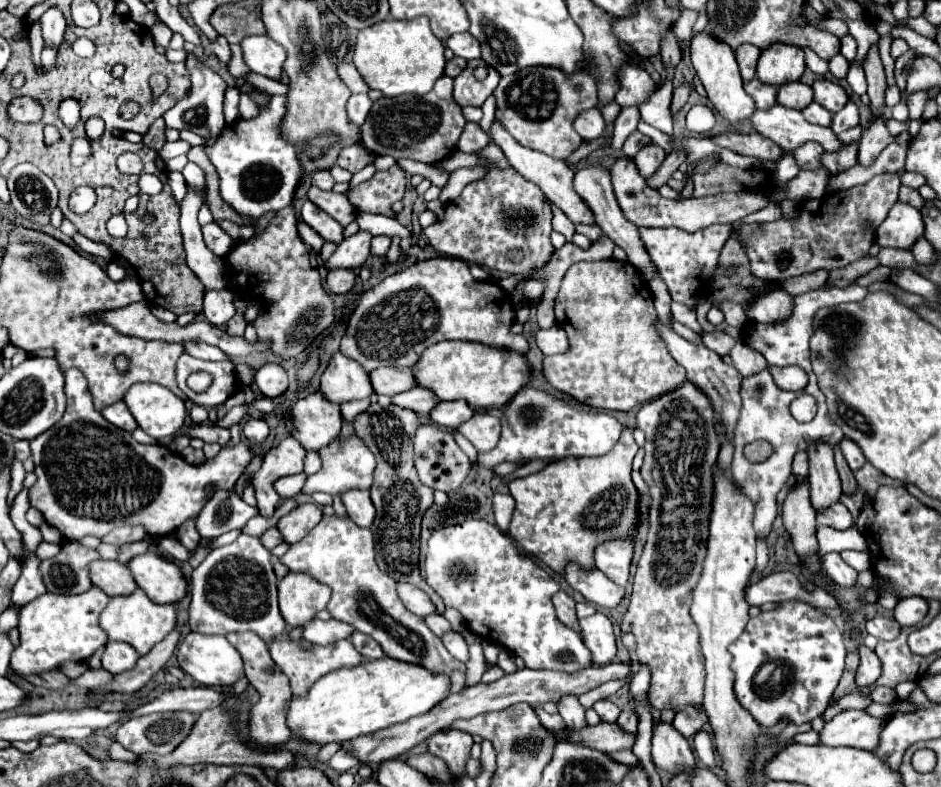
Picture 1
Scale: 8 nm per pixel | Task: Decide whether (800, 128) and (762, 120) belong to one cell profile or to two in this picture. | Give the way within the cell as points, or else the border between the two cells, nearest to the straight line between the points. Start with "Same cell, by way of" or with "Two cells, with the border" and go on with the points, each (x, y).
Same cell, by way of (781, 123)

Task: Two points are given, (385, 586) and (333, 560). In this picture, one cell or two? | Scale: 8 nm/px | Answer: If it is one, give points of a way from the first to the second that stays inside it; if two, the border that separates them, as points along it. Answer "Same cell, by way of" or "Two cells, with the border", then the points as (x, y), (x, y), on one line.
Same cell, by way of (354, 567)

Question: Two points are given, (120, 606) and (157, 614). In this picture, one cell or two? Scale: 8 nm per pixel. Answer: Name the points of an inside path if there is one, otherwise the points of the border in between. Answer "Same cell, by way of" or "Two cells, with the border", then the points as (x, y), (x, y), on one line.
Same cell, by way of (139, 601)

